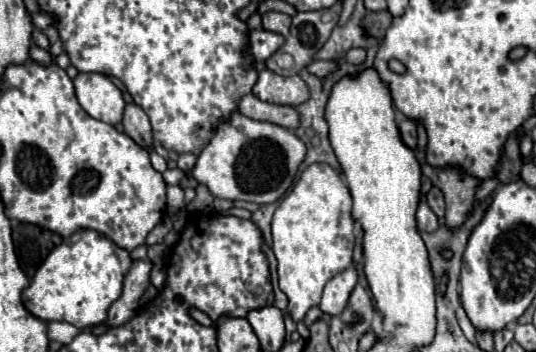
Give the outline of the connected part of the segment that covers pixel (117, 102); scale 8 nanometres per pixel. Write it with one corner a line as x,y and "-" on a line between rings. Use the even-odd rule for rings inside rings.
79,73
75,79
75,93
81,107
93,117
109,125
117,125
123,119
125,99
119,87
101,73

